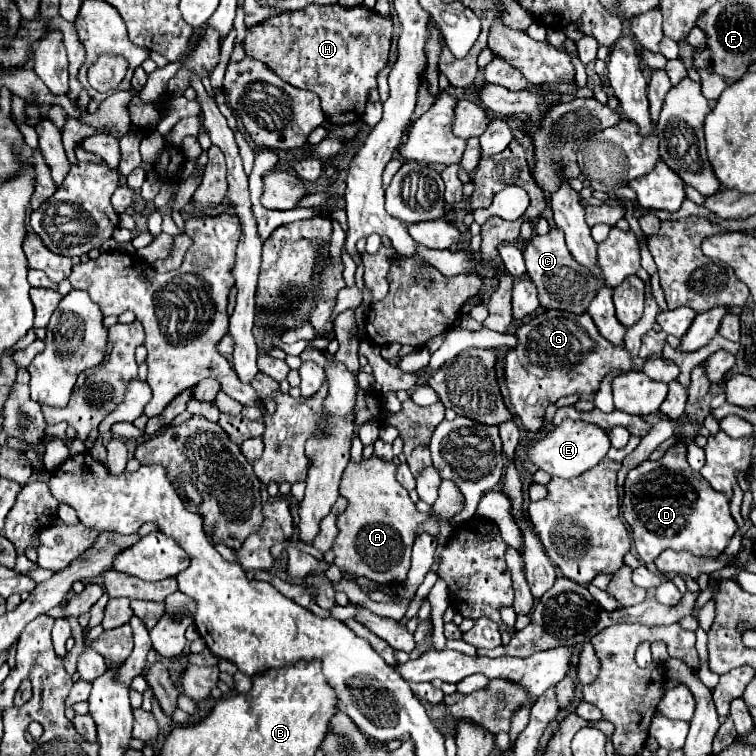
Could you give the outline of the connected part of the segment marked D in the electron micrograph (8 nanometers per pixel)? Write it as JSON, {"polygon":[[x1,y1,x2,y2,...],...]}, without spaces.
{"polygon":[[679,442,659,462,643,462,627,474,623,516,633,532,639,558,645,564,667,548,693,548,695,556,717,558,735,534,735,520,729,514,727,496,713,490,705,480,693,480,687,462,687,448]]}

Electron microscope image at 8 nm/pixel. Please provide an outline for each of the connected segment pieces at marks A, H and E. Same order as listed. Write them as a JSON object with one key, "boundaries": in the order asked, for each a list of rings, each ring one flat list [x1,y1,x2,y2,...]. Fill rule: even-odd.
{"boundaries":[[[373,456,369,460,363,460,361,464,353,464,353,462,347,464,341,478,341,496,349,500,349,506,341,516,337,516,339,536,333,544,335,564,343,574,367,576,379,584,399,586,407,578,409,564,411,564,411,546,415,538,423,532,431,536,439,536,439,522,435,522,431,514,423,514,423,512,417,512,417,508,413,508,413,502,407,490,397,482,395,472,397,472,397,466,393,462,383,462]],[[309,4,303,10,279,14,271,18,271,22,263,22,259,26,249,28,243,44,247,56,265,62,271,70,277,70,277,74,285,82,293,84,295,88,315,92,321,98,321,110,327,116,327,120,335,126,343,126,343,124,355,124,359,122,359,116,363,116,369,90,377,88,377,74,387,66,391,32,393,32,391,16,381,16,365,6,343,8,339,4,327,4,327,6]],[[563,420,561,426,553,428,547,436,537,440,533,446,527,448,529,460,545,470,551,476,559,478,575,478,583,474,585,470,593,468,597,462,601,462,607,456,607,450,611,448,609,432,599,428,597,424,587,424,581,420]]]}

